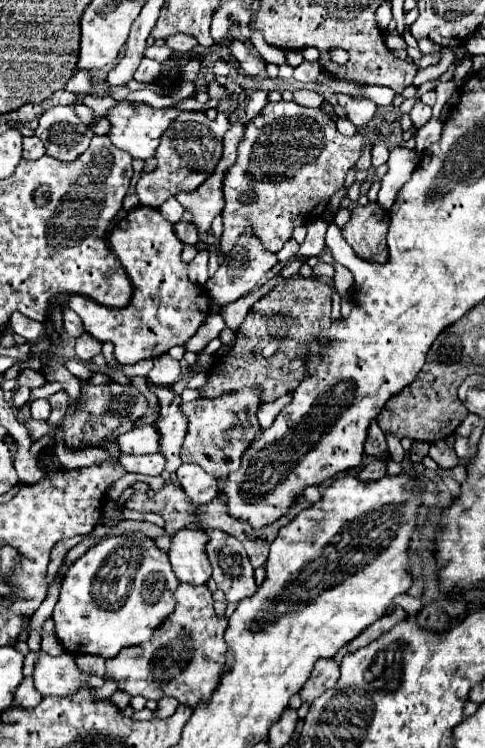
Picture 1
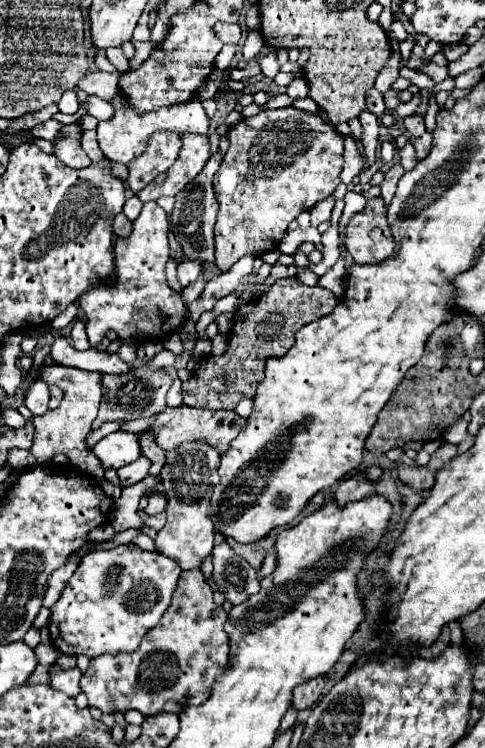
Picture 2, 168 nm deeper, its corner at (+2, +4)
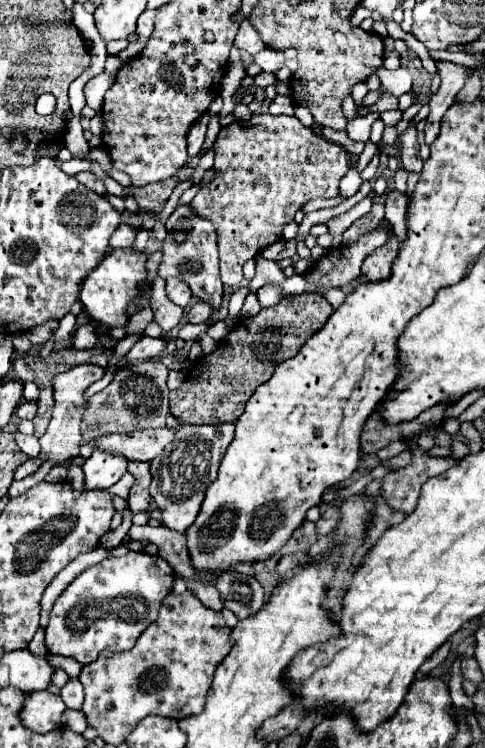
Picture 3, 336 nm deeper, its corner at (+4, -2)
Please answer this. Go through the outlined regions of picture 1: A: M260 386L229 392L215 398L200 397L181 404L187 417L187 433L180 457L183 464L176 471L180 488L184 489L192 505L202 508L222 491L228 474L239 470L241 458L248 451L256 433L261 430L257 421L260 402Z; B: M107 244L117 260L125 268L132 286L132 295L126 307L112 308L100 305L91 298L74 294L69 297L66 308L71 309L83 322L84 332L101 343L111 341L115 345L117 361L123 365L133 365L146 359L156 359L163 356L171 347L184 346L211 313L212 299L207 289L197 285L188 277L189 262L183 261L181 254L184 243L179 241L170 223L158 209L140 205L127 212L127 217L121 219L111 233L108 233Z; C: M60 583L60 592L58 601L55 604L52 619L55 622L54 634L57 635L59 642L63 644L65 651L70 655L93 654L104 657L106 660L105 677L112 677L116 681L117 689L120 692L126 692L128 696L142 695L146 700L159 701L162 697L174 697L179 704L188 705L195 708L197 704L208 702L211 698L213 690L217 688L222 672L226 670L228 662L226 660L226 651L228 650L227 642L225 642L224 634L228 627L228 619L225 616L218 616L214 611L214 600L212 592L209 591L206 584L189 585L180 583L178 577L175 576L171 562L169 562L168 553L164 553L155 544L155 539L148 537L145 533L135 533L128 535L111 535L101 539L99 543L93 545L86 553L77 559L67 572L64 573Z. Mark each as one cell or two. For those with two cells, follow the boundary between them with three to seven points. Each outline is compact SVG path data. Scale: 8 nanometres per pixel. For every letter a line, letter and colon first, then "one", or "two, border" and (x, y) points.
A: two, border (183, 463), (198, 464), (211, 473), (217, 479), (217, 486), (221, 490)
B: one
C: two, border (180, 583), (174, 590), (173, 612), (152, 633), (150, 639), (124, 647), (105, 659)

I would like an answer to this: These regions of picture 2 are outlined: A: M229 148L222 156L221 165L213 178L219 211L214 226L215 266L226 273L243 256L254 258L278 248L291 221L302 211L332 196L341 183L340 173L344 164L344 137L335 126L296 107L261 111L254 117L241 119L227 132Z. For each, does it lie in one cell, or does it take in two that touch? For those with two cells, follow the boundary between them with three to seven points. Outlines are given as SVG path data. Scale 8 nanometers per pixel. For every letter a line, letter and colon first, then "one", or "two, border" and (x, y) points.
A: one

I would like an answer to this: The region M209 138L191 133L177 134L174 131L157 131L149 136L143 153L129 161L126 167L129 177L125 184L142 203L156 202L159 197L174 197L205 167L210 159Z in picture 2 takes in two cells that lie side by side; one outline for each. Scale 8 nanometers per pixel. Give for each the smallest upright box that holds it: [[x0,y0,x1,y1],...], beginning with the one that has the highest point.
[[125,130,182,194],[136,134,210,203]]

